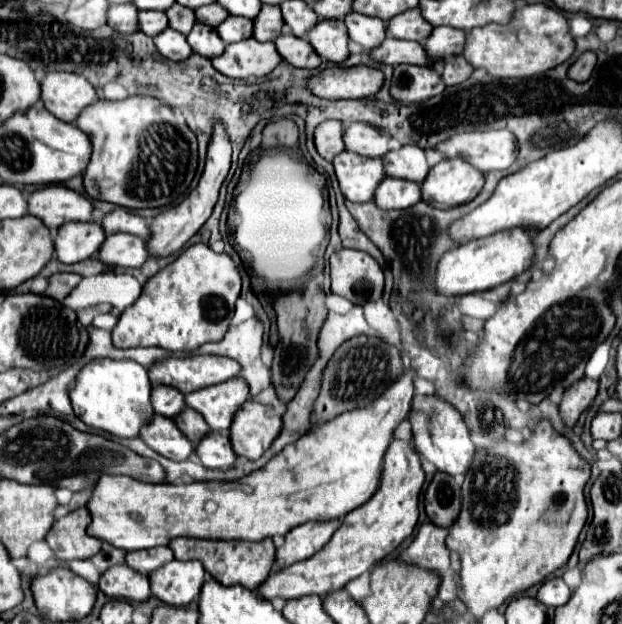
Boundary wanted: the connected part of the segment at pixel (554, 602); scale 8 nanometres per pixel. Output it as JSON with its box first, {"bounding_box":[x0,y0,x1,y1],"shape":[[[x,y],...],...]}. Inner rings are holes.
{"bounding_box":[537,578,571,606],"shape":[[[551,578],[551,580],[545,580],[537,592],[537,598],[545,604],[545,606],[561,606],[569,600],[571,592],[567,588],[567,584],[563,582],[563,578]]]}

